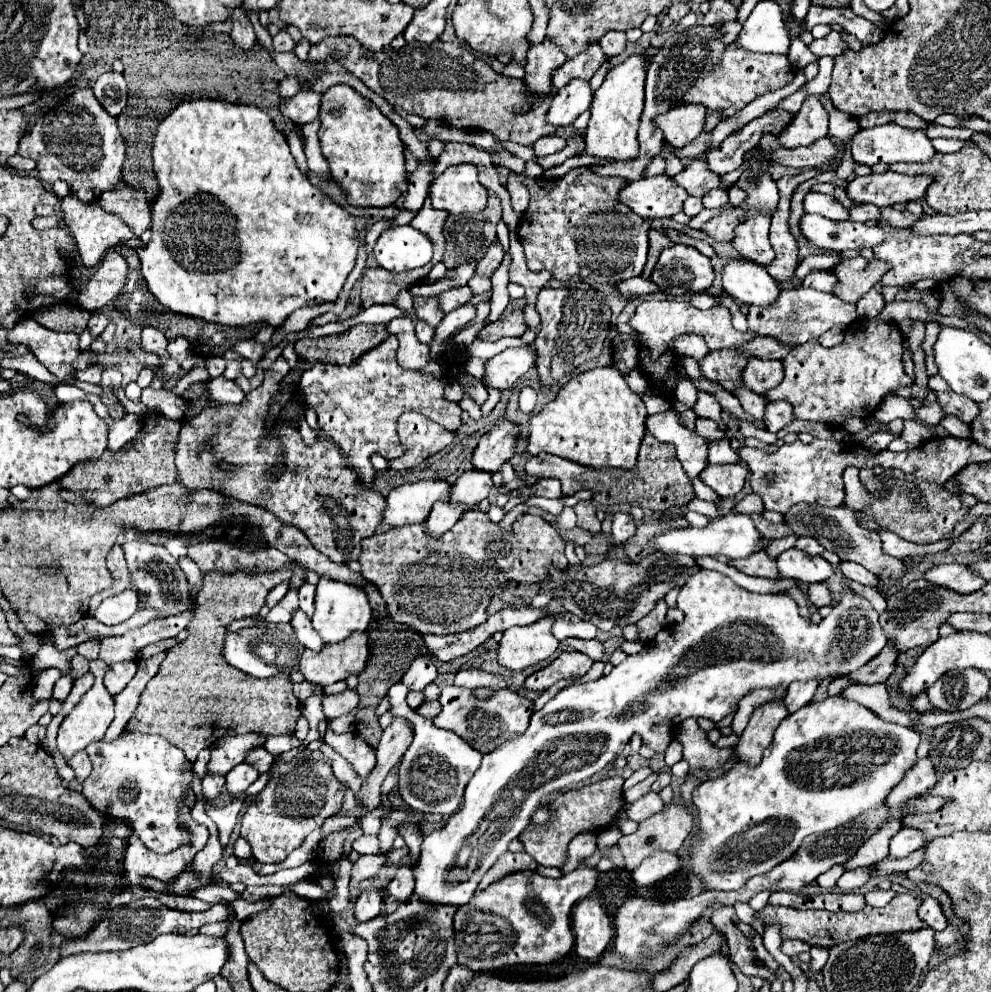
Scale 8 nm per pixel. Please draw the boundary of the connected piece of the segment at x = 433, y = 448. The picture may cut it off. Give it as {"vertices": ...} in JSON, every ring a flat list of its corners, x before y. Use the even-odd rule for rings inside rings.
{"vertices":[[405,412,399,418,397,432,405,446,405,456,389,460,389,470,395,472,403,472,419,466,429,456,447,448,457,436,455,432,441,428,439,424,417,412]]}

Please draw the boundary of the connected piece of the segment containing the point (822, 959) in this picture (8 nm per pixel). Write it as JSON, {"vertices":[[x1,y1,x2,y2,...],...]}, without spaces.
{"vertices":[[811,946,809,954,811,954,809,970,811,970,813,974,821,972,821,968,823,968,823,966,825,966,825,962,827,962,827,948,817,948,817,946]]}

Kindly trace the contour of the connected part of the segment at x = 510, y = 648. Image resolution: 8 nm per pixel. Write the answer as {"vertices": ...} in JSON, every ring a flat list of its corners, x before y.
{"vertices":[[543,616,533,624,513,626,505,630,497,650,499,664,509,670,523,670,535,662,549,658,559,646,559,640,551,634,553,622,555,618]]}

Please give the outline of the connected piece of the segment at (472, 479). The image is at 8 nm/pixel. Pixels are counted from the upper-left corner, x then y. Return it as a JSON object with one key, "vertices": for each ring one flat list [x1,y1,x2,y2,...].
{"vertices":[[479,470,463,472,451,488,451,502,453,506,465,506,467,510,471,510,483,498,489,496,491,486,493,482,489,472,479,472]]}

